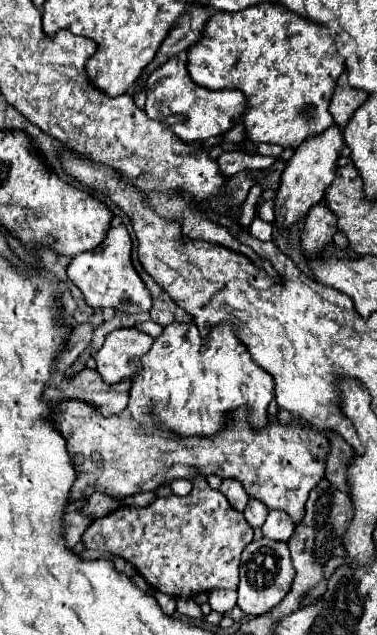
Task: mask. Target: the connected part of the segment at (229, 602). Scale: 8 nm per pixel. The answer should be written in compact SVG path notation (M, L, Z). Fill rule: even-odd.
M213 589L209 591L209 605L213 611L227 615L237 605L237 595L231 589Z

